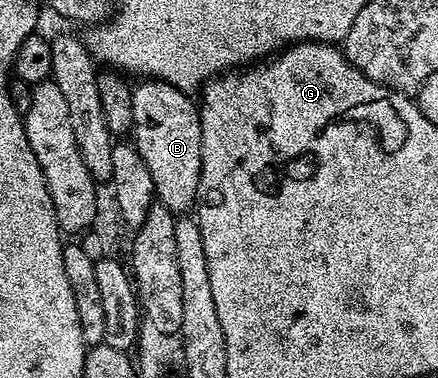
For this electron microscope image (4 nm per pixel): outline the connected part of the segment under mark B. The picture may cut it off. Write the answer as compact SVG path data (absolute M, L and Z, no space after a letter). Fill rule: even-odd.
M144 78L140 85L132 88L132 105L134 106L134 122L131 135L142 162L146 162L146 170L150 170L150 178L154 178L156 199L173 214L188 214L197 207L200 195L200 171L202 170L202 126L200 125L200 108L192 101L193 97L180 88L170 86L165 80Z

